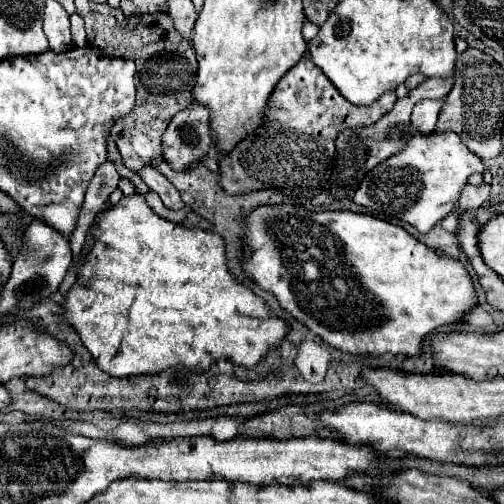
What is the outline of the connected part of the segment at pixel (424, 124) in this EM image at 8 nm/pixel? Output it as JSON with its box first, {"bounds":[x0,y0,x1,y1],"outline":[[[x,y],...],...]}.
{"bounds":[412,100,442,134],"outline":[[[422,100],[412,108],[412,126],[424,134],[436,128],[442,100]]]}

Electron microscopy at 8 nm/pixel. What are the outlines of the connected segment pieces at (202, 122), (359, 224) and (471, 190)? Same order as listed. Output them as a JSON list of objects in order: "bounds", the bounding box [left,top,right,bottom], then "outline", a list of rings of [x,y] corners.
[{"bounds":[162,102,212,168],"outline":[[[198,102],[178,112],[162,138],[162,156],[172,168],[196,164],[212,146],[210,110]]]},{"bounds":[240,204,476,356],"outline":[[[262,204],[256,210],[252,210],[248,214],[248,218],[244,220],[244,252],[240,254],[240,264],[242,270],[248,278],[254,280],[254,284],[266,292],[272,292],[280,306],[292,314],[296,320],[300,320],[304,326],[308,326],[316,336],[320,336],[326,344],[342,350],[342,352],[350,352],[350,354],[394,354],[394,356],[418,356],[420,348],[422,348],[422,338],[428,336],[432,330],[444,326],[444,324],[456,324],[460,320],[464,320],[464,314],[476,304],[476,292],[472,286],[472,280],[468,276],[468,272],[464,270],[464,266],[448,256],[438,256],[434,250],[430,250],[426,244],[418,242],[414,236],[410,236],[402,226],[390,224],[386,220],[368,216],[368,214],[356,214],[356,212],[348,212],[348,210],[326,210],[326,212],[308,212],[300,206],[292,206],[292,204]]]},{"bounds":[460,184,490,210],"outline":[[[468,184],[460,196],[460,210],[472,210],[472,208],[480,208],[490,196],[490,186],[482,184],[482,186],[472,186]]]}]

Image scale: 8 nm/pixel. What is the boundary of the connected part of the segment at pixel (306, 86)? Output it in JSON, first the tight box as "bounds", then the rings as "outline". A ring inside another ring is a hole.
{"bounds":[218,56,394,204],"outline":[[[304,56],[276,84],[264,126],[250,132],[230,152],[218,152],[220,186],[230,194],[274,188],[288,196],[292,204],[304,204],[324,190],[322,174],[334,158],[334,140],[348,126],[368,126],[392,110],[394,92],[382,94],[370,106],[350,104],[324,76],[324,72]]]}

